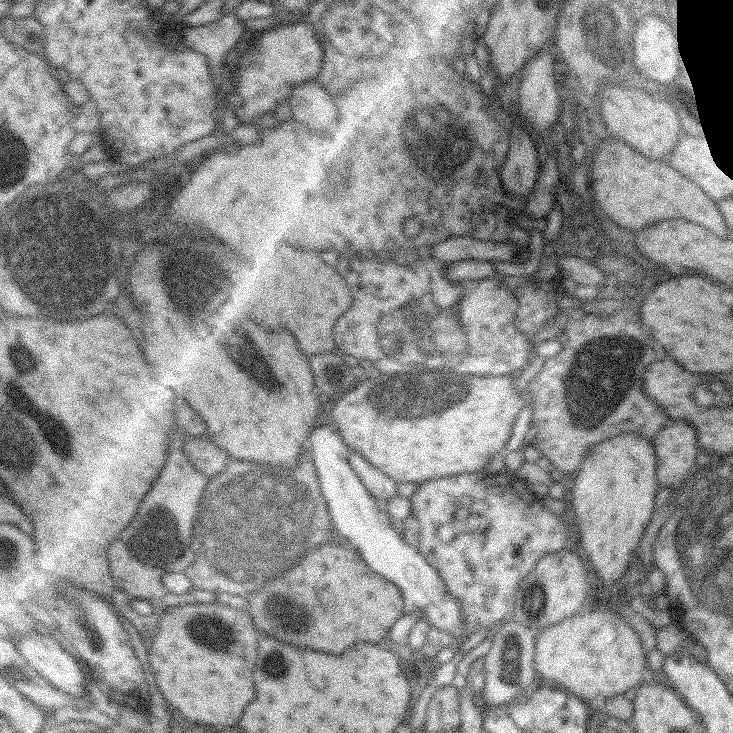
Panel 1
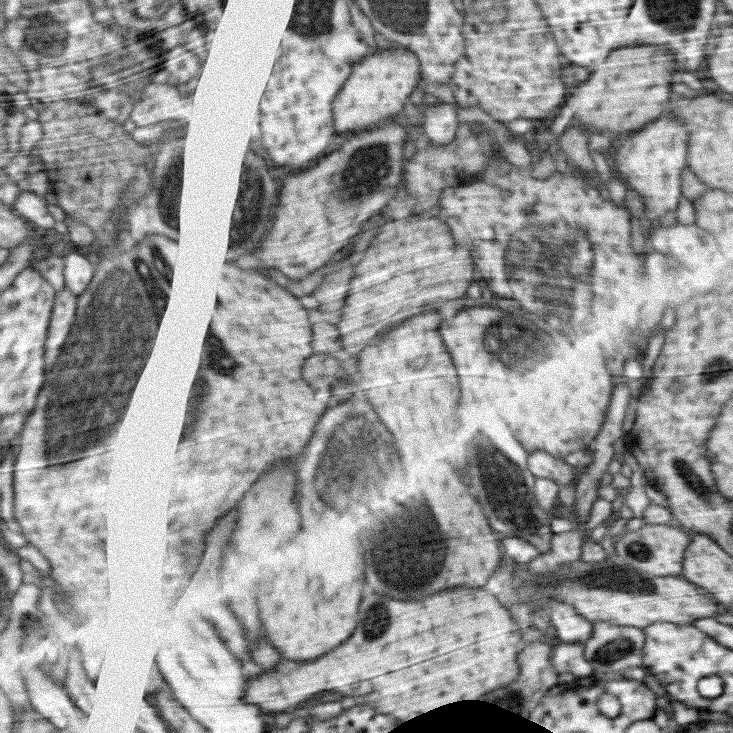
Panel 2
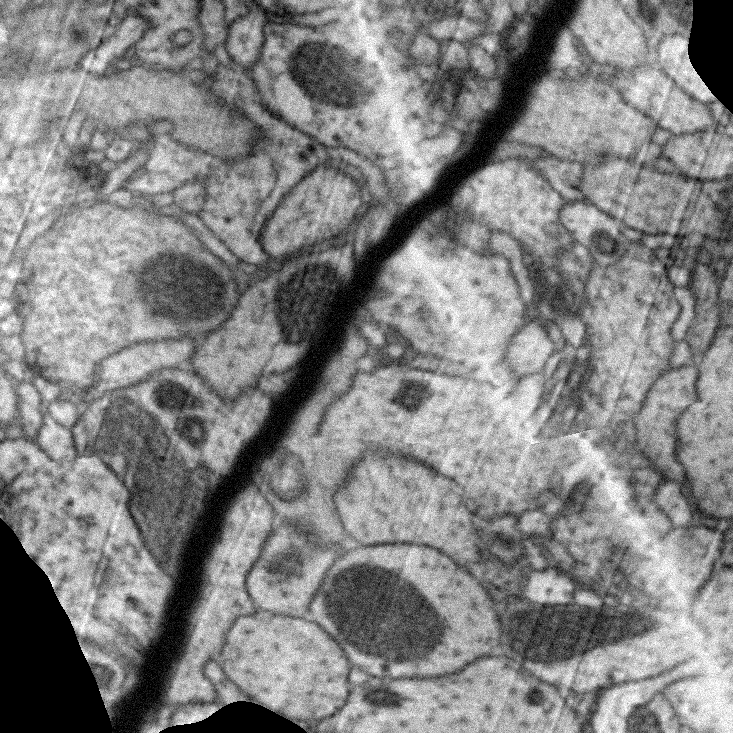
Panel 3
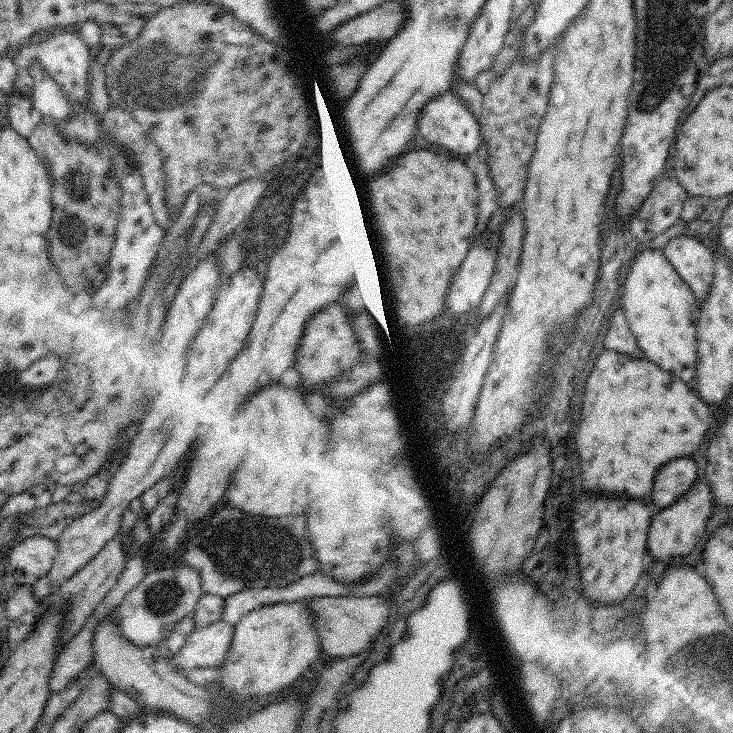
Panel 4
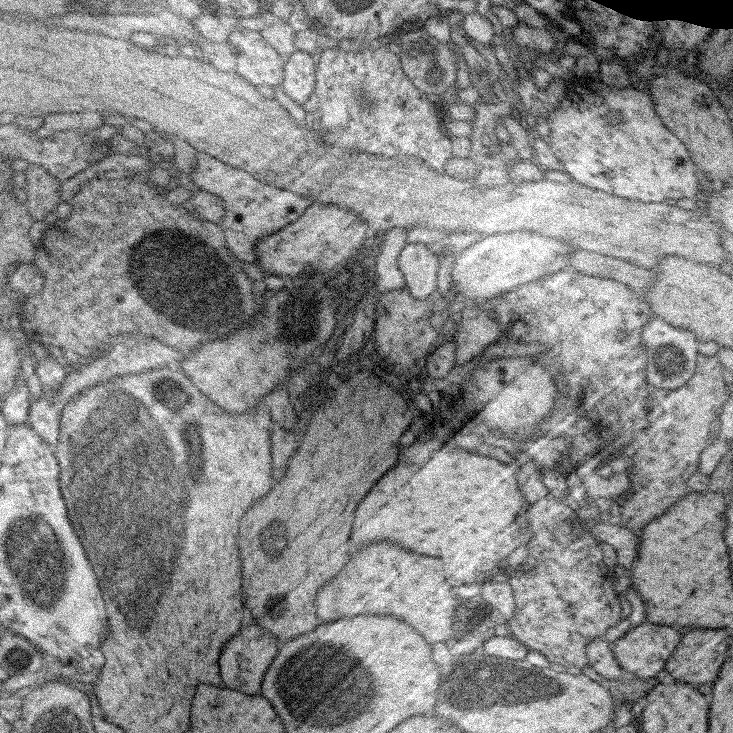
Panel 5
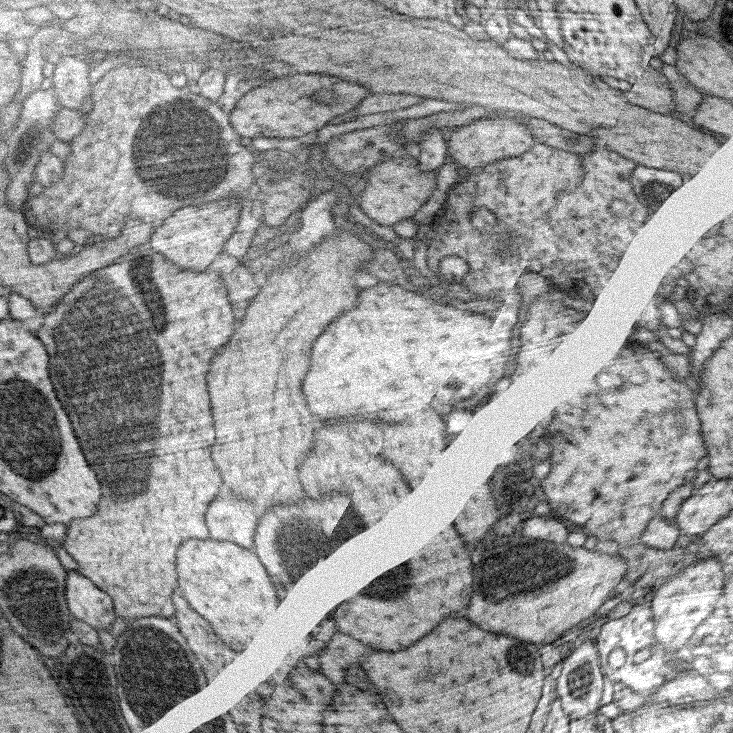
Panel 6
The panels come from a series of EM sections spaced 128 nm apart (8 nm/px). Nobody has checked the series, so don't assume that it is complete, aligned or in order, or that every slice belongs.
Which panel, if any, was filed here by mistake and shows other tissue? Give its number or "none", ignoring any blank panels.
4

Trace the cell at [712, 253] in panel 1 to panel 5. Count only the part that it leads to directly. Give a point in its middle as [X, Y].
[692, 293]

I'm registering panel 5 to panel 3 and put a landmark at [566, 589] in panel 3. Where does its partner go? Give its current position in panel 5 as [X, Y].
[518, 646]

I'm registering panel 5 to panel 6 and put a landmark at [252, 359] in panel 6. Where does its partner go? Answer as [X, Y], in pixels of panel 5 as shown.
[292, 521]

